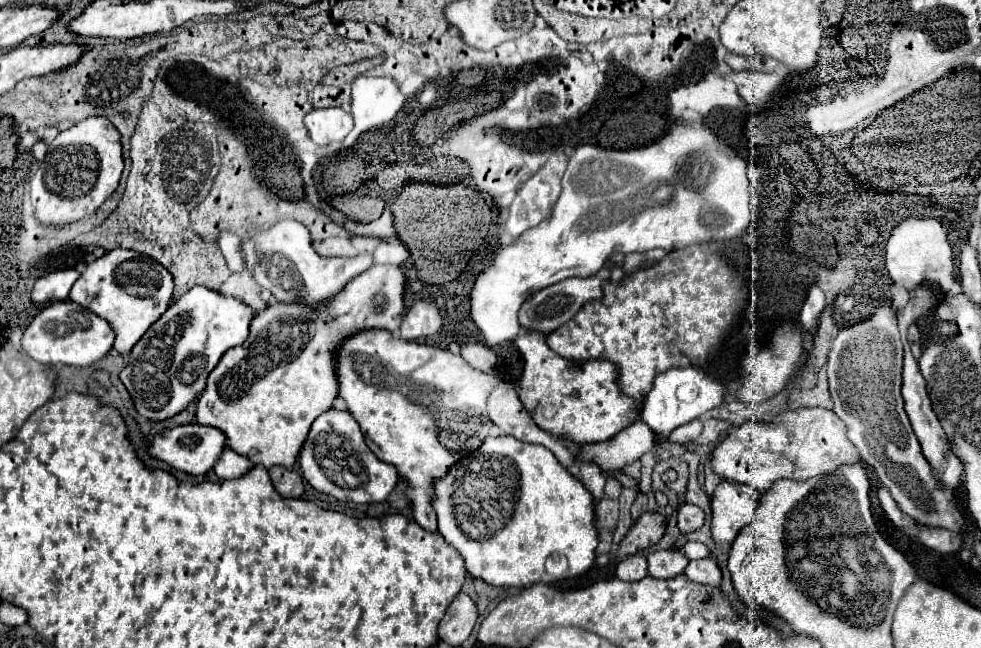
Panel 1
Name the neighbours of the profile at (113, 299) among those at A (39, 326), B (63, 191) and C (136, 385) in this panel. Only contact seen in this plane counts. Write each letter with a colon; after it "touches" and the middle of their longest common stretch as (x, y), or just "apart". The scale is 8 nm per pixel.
A: touches (99, 316)
B: apart
C: touches (150, 326)

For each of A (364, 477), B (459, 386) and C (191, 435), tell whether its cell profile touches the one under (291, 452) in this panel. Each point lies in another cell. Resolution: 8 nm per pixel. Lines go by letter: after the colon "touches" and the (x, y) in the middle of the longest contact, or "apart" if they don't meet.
A: touches (308, 430)
B: touches (343, 339)
C: touches (217, 428)

